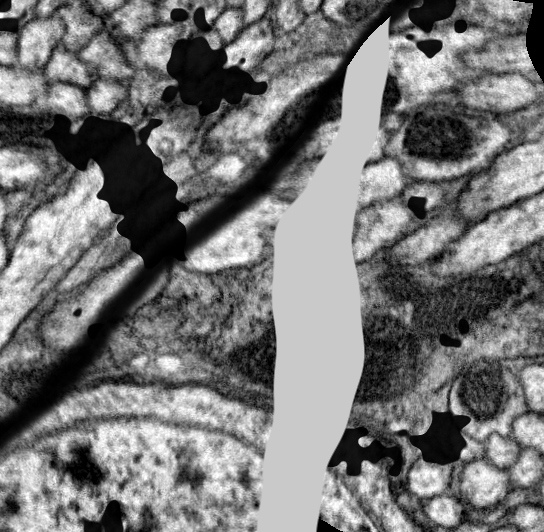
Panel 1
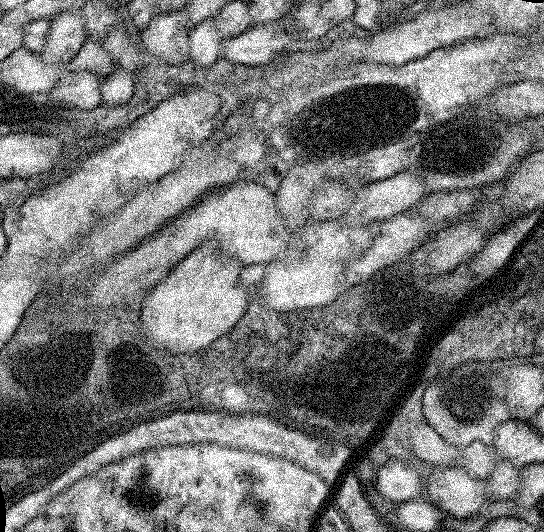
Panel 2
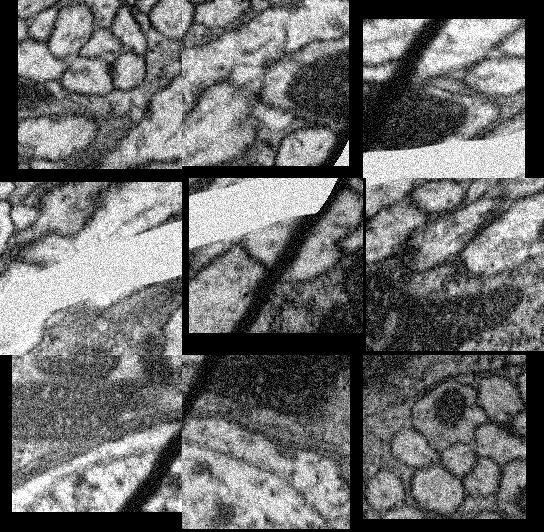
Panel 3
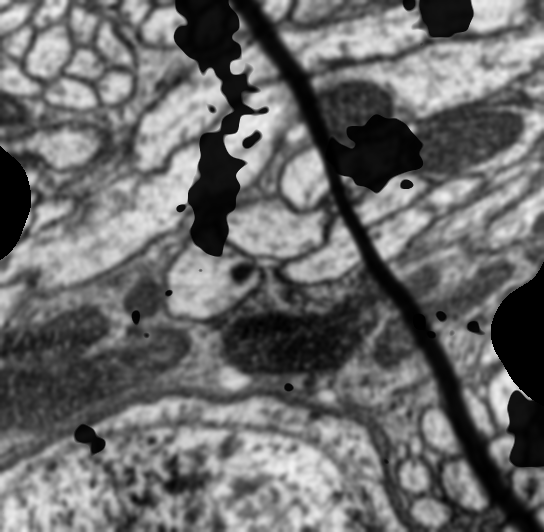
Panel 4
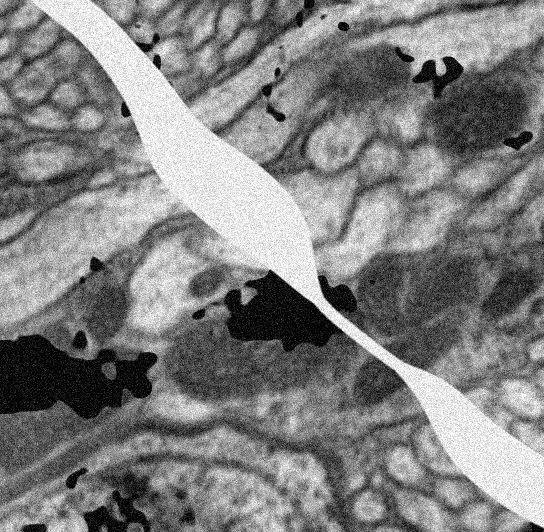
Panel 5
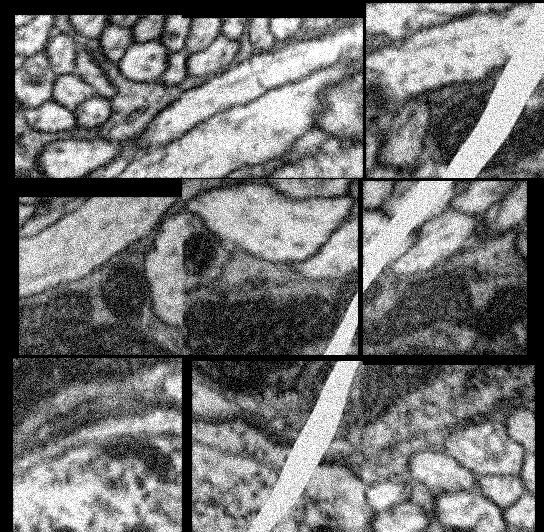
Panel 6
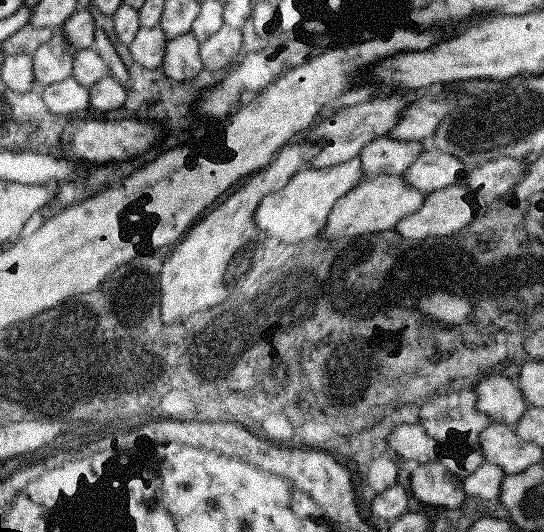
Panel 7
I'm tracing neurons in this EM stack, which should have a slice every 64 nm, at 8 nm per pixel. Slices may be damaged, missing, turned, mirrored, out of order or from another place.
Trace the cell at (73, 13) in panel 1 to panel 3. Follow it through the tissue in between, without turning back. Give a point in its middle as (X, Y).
(105, 4)

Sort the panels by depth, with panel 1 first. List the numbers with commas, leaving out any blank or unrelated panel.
1, 2, 3, 4, 5, 6, 7

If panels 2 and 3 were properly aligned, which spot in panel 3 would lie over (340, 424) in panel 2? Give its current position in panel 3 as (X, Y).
(303, 425)

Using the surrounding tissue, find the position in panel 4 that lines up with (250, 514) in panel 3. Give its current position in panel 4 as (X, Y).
(273, 482)

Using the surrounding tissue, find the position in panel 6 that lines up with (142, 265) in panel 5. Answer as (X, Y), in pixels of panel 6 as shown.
(156, 252)

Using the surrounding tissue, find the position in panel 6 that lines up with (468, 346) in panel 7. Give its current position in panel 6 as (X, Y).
(481, 382)

